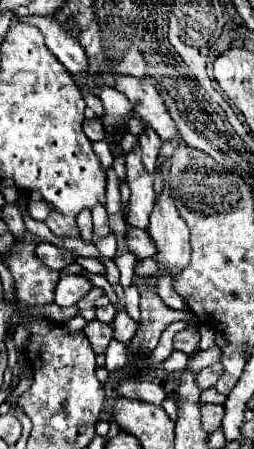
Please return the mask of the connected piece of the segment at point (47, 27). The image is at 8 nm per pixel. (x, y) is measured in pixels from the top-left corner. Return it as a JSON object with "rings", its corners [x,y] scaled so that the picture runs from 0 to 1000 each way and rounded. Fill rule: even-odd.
{"rings":[[[114,36],[114,40],[83,40],[83,49],[138,58],[169,71],[185,107],[224,125],[224,134],[287,169],[303,169],[303,165],[319,165],[319,156],[335,156],[335,116],[319,111],[311,94],[272,71],[256,71],[209,40]]]}

